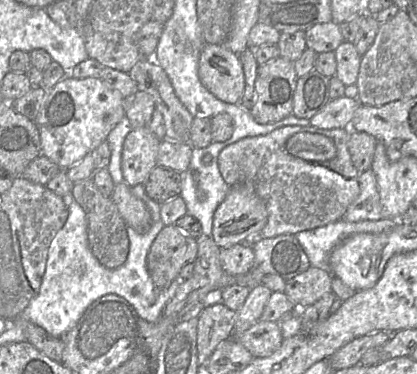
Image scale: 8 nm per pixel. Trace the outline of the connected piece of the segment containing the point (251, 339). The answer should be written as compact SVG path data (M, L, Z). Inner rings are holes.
M258 320L237 340L254 358L264 358L274 353L284 338L278 323Z

